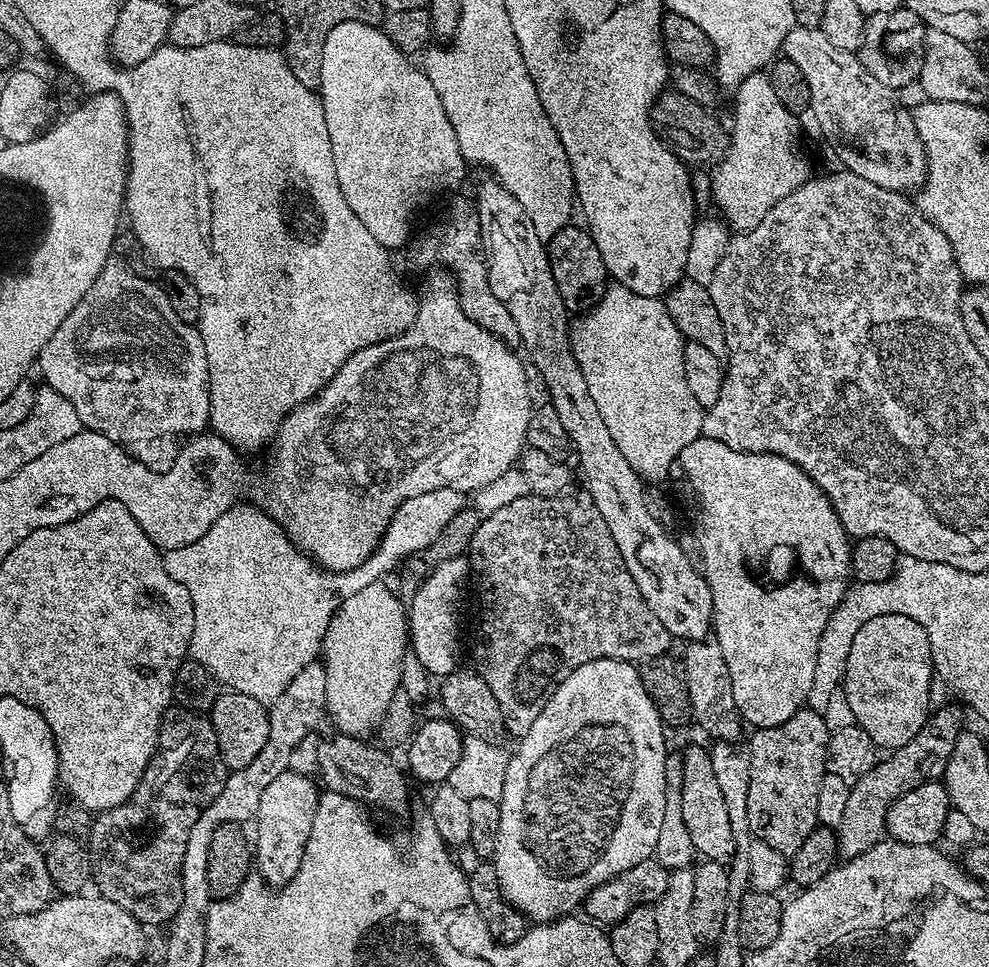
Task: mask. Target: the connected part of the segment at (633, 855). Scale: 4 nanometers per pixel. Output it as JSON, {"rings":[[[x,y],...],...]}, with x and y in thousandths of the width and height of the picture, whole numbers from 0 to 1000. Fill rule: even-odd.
{"rings":[[[602,683],[601,685],[593,685],[588,689],[584,689],[584,693],[579,695],[563,709],[562,715],[555,720],[554,725],[550,727],[550,732],[544,738],[544,743],[536,751],[536,755],[528,762],[525,762],[526,769],[517,779],[514,795],[512,796],[512,813],[508,813],[508,825],[504,829],[506,832],[506,853],[504,854],[504,875],[499,875],[499,883],[495,887],[496,893],[502,898],[504,904],[504,916],[508,920],[508,925],[512,929],[512,933],[516,937],[520,937],[527,946],[538,953],[553,953],[555,951],[565,951],[573,948],[575,945],[589,936],[590,930],[597,925],[597,920],[601,920],[613,912],[617,908],[621,908],[629,902],[635,900],[637,896],[645,896],[645,891],[656,888],[663,880],[663,872],[665,871],[665,861],[669,855],[669,842],[673,842],[673,784],[675,783],[676,770],[671,770],[671,757],[673,758],[673,750],[667,746],[665,734],[661,730],[661,726],[657,722],[657,718],[653,718],[653,709],[649,709],[649,701],[647,700],[646,690],[642,686],[633,683]]]}

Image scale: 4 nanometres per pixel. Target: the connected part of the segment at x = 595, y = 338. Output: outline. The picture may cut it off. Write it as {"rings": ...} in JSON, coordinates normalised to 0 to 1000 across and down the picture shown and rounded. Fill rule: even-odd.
{"rings":[[[626,296],[616,297],[609,309],[583,331],[586,332],[583,335],[581,332],[576,339],[578,365],[588,383],[588,391],[593,391],[593,403],[597,403],[605,428],[609,428],[609,436],[613,436],[613,445],[617,445],[617,453],[621,453],[629,469],[633,469],[633,478],[637,478],[652,497],[670,497],[688,467],[710,449],[713,423],[702,413],[702,407],[698,407],[698,399],[694,399],[694,350],[686,337],[681,337],[664,307],[641,304],[636,298]]]}

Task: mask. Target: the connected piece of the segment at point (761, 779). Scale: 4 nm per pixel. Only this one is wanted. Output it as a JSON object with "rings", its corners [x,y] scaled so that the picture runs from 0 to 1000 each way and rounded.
{"rings":[[[814,730],[803,738],[803,743],[795,743],[791,751],[765,753],[759,759],[760,766],[754,770],[758,796],[758,813],[754,816],[754,842],[758,858],[763,868],[775,871],[775,875],[783,875],[787,883],[800,887],[807,883],[811,871],[815,871],[815,867],[819,867],[827,854],[827,813],[831,813],[835,797],[839,758],[832,739]]]}

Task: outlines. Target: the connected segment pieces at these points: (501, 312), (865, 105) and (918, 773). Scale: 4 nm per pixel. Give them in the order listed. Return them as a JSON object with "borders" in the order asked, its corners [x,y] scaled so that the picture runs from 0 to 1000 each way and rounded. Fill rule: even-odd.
{"borders":[[[[461,207],[457,216],[425,248],[421,256],[421,269],[425,273],[446,273],[459,286],[459,301],[465,308],[469,324],[487,341],[499,345],[515,358],[526,356],[524,337],[520,337],[520,329],[516,329],[516,321],[504,308],[499,308],[499,300],[495,300],[493,291],[493,274],[487,260],[489,247],[485,244],[485,231],[478,208]]],[[[804,27],[795,35],[791,54],[811,72],[819,89],[819,117],[856,177],[901,199],[918,201],[933,194],[938,164],[921,115],[902,100],[903,92],[892,89],[872,68],[867,55],[847,52],[829,28]]],[[[970,727],[968,728],[954,728],[947,736],[945,733],[939,739],[938,746],[932,751],[932,755],[928,755],[928,759],[924,759],[924,763],[920,763],[920,767],[916,767],[916,771],[901,775],[900,780],[895,781],[898,782],[895,786],[894,783],[887,785],[886,791],[879,798],[867,802],[860,808],[859,825],[855,829],[855,839],[851,842],[849,855],[844,857],[845,870],[849,872],[848,884],[850,886],[867,885],[880,879],[880,875],[889,873],[891,869],[895,868],[894,851],[903,829],[912,821],[916,821],[927,815],[929,811],[933,811],[935,807],[950,807],[953,804],[957,788],[961,788],[961,780],[965,780],[965,771],[969,767],[972,757],[976,756],[977,753],[977,749],[975,749],[976,733]]]]}

